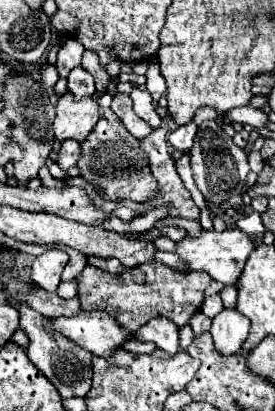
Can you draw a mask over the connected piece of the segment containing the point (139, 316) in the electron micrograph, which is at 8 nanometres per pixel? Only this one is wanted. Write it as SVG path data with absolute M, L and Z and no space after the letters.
M158 261L126 269L120 277L86 265L82 275L78 277L78 299L84 311L108 311L118 323L122 323L130 331L138 331L154 317L168 317L178 327L184 327L190 323L192 315L200 311L204 301L204 289L208 283L210 275L204 271L180 275Z

